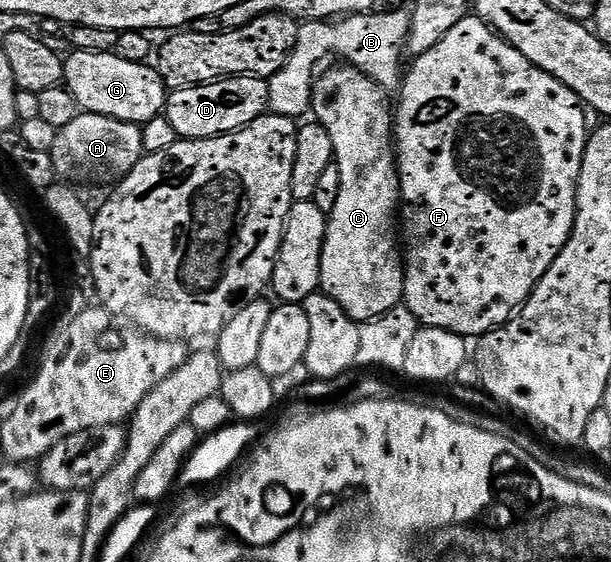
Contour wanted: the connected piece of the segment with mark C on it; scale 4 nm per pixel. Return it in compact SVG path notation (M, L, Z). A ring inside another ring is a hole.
M339 64L336 70L327 70L322 74L323 71L311 87L313 114L325 132L329 132L329 140L333 140L333 164L341 172L341 192L337 192L337 204L333 204L333 212L327 220L319 284L322 293L337 300L349 317L362 324L380 318L403 302L405 266L397 245L397 211L401 206L401 195L397 150L393 145L393 106L387 103L388 91L346 64Z

